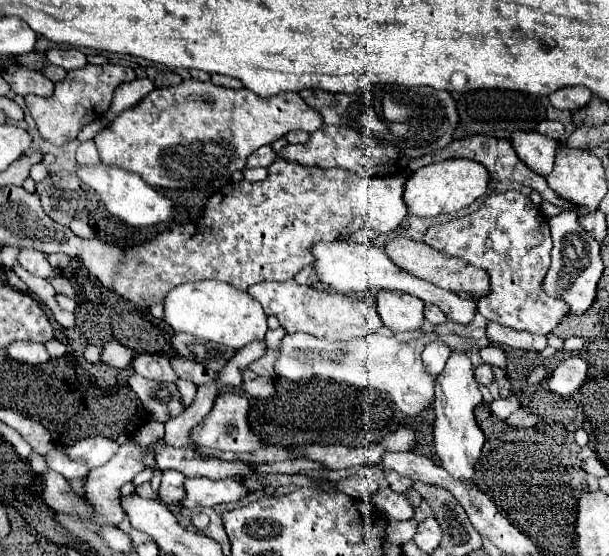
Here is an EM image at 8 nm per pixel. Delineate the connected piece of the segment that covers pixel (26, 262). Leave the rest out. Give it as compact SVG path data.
M21 247L17 261L19 261L29 273L35 273L35 275L45 277L45 279L47 279L47 277L51 275L51 271L53 271L53 267L51 267L49 261L47 261L47 255L41 253L41 251L33 251L33 249Z

